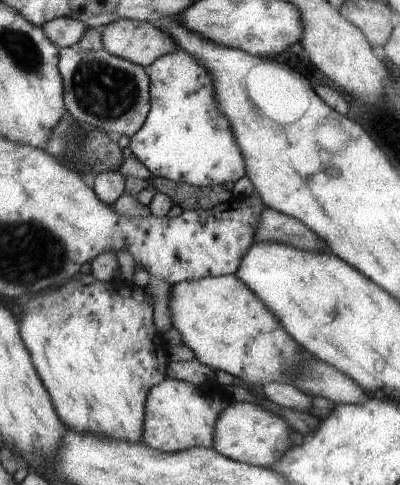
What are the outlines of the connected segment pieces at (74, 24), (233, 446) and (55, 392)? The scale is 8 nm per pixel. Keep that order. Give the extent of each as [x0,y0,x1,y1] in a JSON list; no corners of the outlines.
[[43,17,90,49],[212,402,292,467],[21,279,168,443]]

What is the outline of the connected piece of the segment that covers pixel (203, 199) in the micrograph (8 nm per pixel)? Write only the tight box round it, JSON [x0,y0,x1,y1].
[125,177,228,210]

